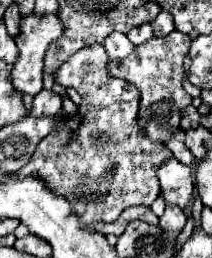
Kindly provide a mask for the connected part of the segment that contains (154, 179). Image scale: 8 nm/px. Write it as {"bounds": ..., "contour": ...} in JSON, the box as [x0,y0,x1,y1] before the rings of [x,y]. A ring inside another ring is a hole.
{"bounds":[18,45,170,223],"contour":[[[102,45],[86,47],[72,55],[64,67],[54,75],[62,87],[74,87],[82,97],[78,111],[66,117],[54,117],[58,123],[38,149],[30,163],[18,171],[18,179],[38,177],[50,191],[72,203],[72,213],[84,223],[116,221],[126,207],[152,205],[160,195],[160,183],[156,169],[170,159],[170,151],[158,143],[146,139],[138,125],[140,93],[138,89],[108,73],[110,57]],[[94,141],[108,141],[94,145]],[[134,141],[134,143],[128,143]]]}

